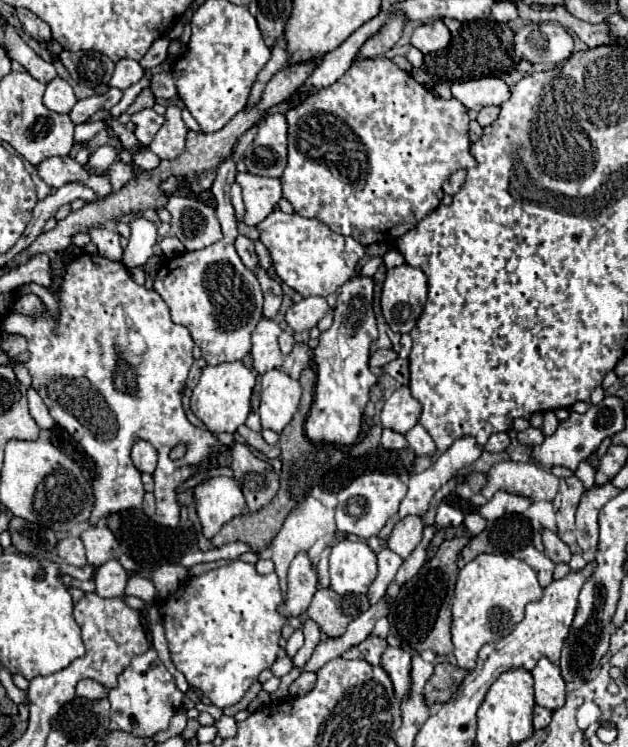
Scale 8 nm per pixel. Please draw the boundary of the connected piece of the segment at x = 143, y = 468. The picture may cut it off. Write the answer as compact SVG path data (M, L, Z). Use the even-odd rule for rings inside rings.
M137 440L131 448L131 460L139 472L155 472L157 466L157 450L147 440Z

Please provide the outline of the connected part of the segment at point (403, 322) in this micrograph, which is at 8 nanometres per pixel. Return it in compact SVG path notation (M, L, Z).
M403 264L387 270L381 294L385 322L393 332L407 334L417 324L427 300L427 278L419 268Z

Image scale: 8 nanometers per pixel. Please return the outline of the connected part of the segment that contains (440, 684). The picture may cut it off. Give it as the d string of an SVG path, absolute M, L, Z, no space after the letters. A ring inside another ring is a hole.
M437 664L433 676L427 680L423 690L427 706L447 702L453 696L453 692L461 686L465 676L467 672L463 668L457 668L453 664Z

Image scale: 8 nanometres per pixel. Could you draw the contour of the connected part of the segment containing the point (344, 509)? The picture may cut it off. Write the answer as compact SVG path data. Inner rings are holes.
M365 474L357 480L353 480L347 488L343 488L339 492L339 504L337 504L337 512L335 512L335 522L337 522L337 530L347 532L347 534L355 534L359 538L371 538L377 536L379 530L387 524L387 520L397 514L401 500L407 494L407 484L401 482L401 478L397 474Z

